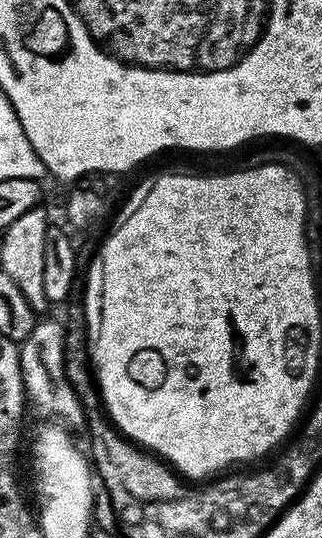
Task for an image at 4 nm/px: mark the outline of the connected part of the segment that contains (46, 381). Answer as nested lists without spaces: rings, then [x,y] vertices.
[[[60,319],[38,321],[29,338],[20,343],[19,361],[21,362],[24,391],[38,412],[49,420],[58,420],[70,427],[82,427],[85,422],[83,410],[75,391],[69,386],[64,374],[63,323]]]

